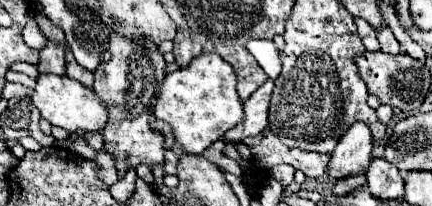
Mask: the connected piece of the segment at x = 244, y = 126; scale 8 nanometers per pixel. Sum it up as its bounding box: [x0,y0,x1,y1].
[224,79,274,143]

